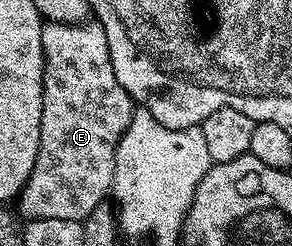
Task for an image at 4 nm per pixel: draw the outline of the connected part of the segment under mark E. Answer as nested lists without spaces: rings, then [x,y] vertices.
[[[43,23],[44,42],[44,94],[42,95],[42,141],[28,182],[16,197],[17,211],[26,215],[27,221],[40,218],[64,218],[85,221],[98,208],[114,182],[114,150],[124,129],[130,125],[136,111],[134,99],[120,86],[112,70],[108,38],[101,24]]]

